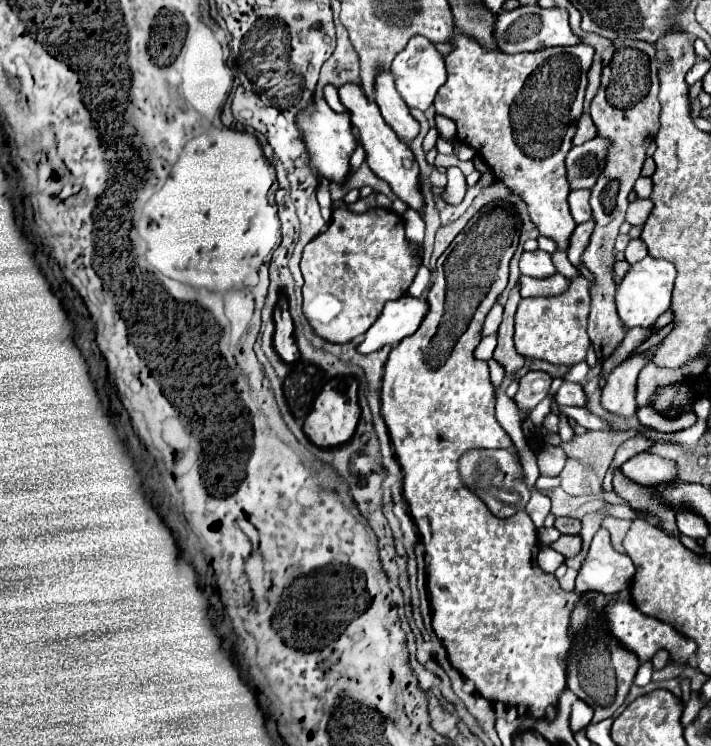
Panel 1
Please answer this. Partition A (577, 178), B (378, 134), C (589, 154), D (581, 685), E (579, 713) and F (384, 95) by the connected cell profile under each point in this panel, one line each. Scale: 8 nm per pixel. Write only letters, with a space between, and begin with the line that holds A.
A C
B
D
E
F

